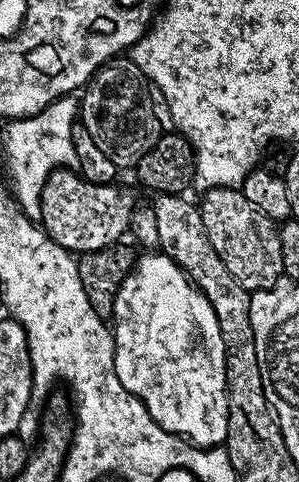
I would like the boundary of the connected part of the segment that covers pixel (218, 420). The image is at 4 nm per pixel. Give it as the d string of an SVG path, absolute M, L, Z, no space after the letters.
M146 251L118 288L112 318L114 362L120 383L148 407L148 415L160 427L184 437L200 449L221 446L228 435L228 397L226 396L226 344L216 323L216 311L205 295L191 283L184 270L161 251Z

